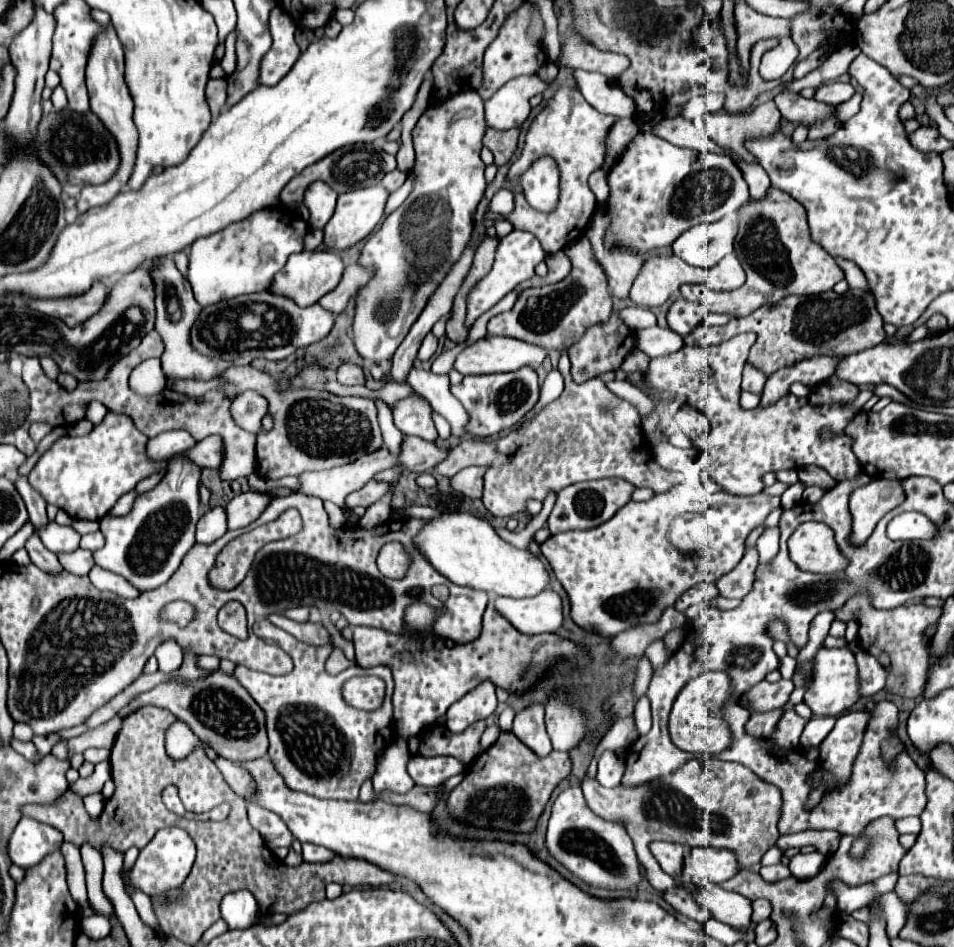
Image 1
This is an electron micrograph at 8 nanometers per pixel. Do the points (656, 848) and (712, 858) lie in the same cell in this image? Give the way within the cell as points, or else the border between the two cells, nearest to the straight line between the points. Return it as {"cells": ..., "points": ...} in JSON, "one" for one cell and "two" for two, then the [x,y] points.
{"cells":"two","points":[[674,878],[678,876],[680,872],[682,872],[688,848]]}

